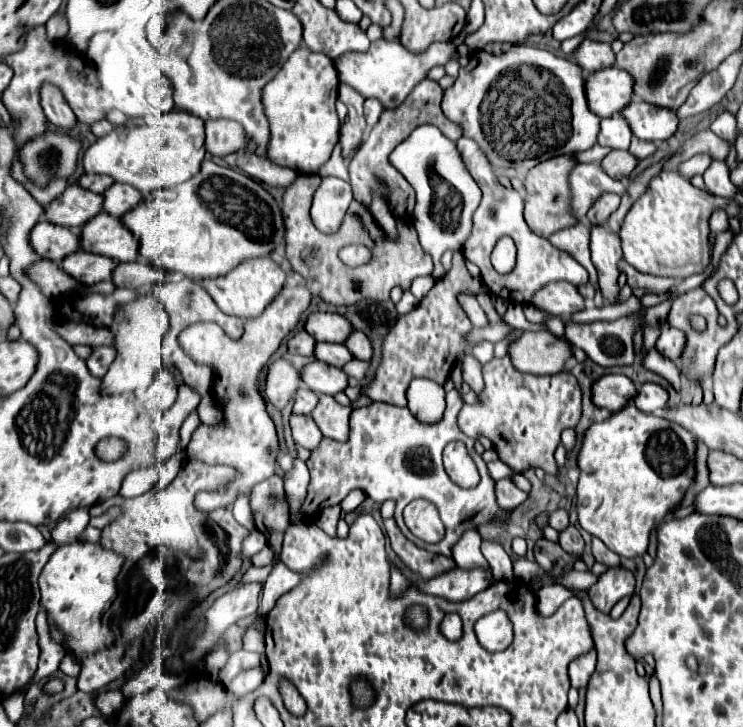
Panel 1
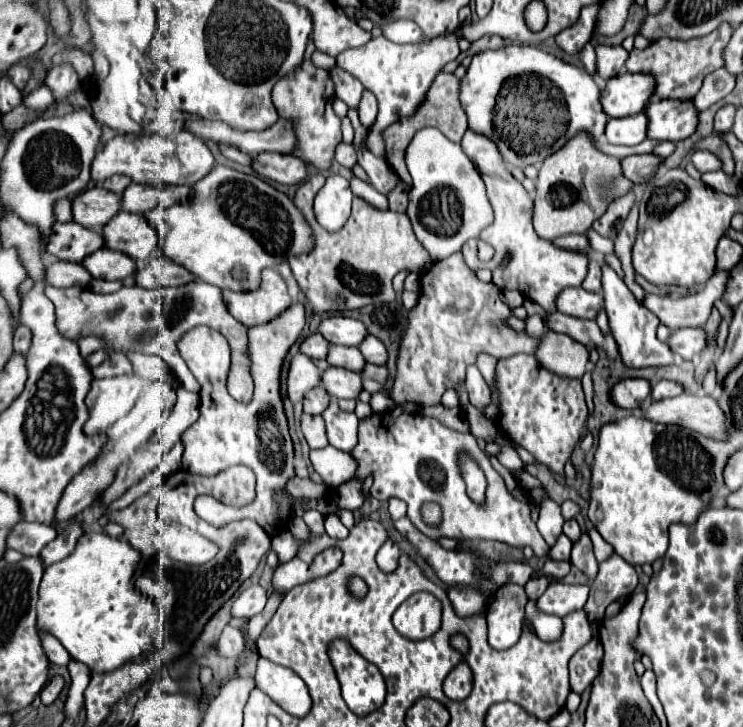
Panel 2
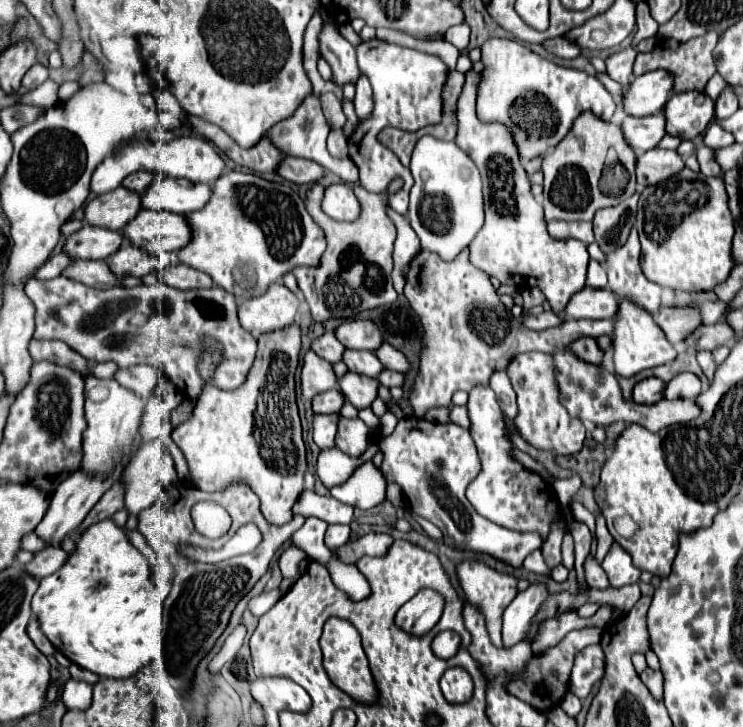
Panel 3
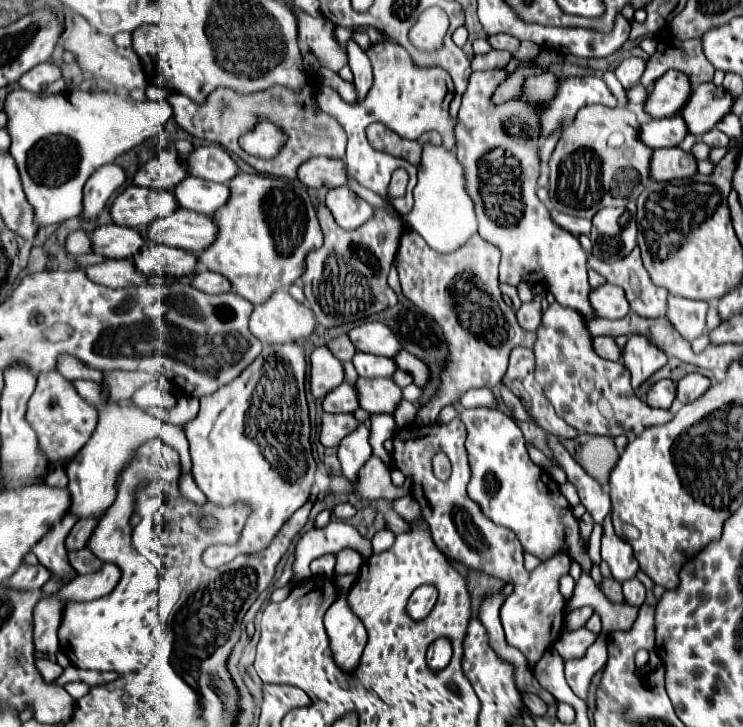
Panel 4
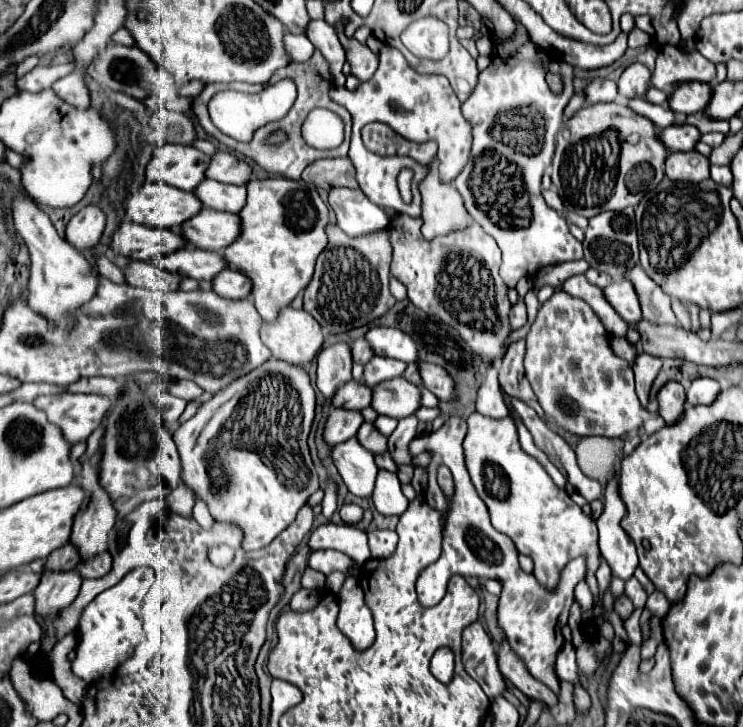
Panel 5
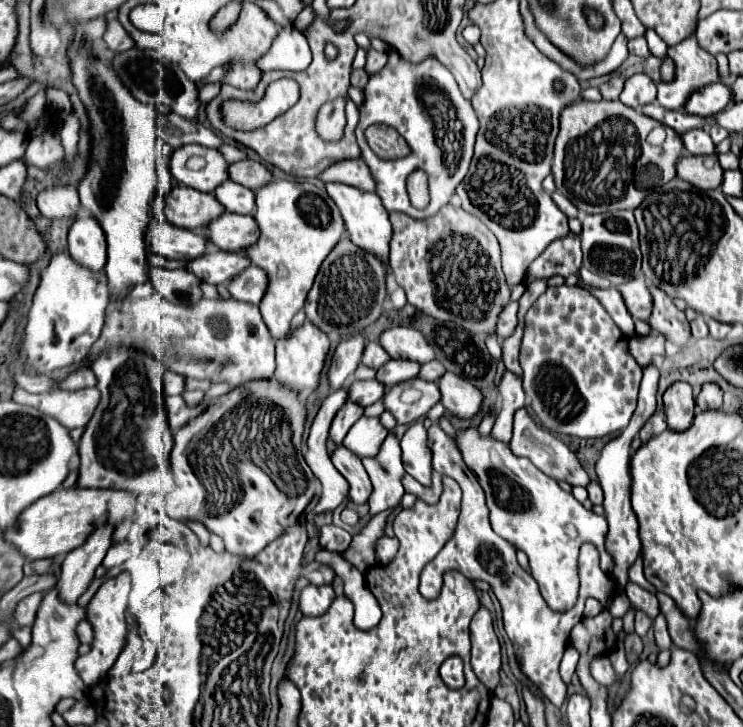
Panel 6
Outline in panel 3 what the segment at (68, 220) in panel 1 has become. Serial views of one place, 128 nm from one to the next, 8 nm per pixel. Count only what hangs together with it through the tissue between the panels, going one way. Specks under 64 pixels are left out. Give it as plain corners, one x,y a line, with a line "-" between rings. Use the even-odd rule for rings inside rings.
116,188
108,194
96,196
86,206
86,222
110,230
122,230
140,212
140,194
128,188

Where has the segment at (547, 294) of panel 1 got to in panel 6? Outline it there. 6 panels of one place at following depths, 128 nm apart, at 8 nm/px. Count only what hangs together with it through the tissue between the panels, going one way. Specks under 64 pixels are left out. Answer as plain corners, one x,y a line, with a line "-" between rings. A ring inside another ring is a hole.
644,276
632,278
626,284
620,284
618,290
620,290
620,294
622,294
624,302
626,302
628,312
634,318
648,320
648,316
652,314
652,294
648,292
648,284
646,284

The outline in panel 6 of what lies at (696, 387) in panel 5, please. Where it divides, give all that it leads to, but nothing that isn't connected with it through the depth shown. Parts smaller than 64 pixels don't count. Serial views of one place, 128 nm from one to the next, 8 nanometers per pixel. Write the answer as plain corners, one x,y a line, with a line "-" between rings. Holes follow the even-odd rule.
704,384
702,392
696,396
696,406
698,410
720,410
724,404
722,390
716,384

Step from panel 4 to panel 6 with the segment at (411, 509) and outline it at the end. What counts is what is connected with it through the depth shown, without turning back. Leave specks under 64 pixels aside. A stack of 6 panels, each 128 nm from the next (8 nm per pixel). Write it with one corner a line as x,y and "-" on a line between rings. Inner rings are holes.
388,434
378,456
362,458
362,464
374,486
374,492
368,502
372,516
386,508
400,506
400,500
404,496
402,476
406,474
402,468
400,454
402,454
402,450
400,450
398,438

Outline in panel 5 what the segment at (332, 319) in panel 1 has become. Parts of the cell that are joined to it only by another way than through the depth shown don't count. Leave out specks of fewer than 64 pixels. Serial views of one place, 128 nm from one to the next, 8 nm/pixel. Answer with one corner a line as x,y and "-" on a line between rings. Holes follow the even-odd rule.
386,326
370,328
364,338
372,346
376,356
396,358
406,364
418,362
416,342
406,332
400,332
398,328
386,328

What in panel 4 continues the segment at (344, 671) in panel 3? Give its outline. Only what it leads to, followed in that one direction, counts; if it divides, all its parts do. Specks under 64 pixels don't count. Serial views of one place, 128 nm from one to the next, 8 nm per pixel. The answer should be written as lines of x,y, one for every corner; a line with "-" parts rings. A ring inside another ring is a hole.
340,588
338,600
328,608
324,616
324,626
330,636
336,664
342,664
344,670
354,670
360,662
368,635
362,620
348,606
348,590

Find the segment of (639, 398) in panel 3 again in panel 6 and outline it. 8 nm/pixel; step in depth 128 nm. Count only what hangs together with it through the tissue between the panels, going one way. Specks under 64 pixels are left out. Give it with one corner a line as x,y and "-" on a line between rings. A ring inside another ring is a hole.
676,382
664,392
664,412
670,430
686,430
694,420
696,398
692,386
686,382

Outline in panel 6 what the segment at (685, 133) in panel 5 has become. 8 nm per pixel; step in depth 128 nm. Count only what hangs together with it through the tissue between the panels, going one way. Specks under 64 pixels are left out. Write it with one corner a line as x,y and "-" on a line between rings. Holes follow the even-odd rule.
694,128
686,134
682,134
682,142
686,150
694,156
706,156
706,154
716,154
716,146
710,138
710,134
702,128

